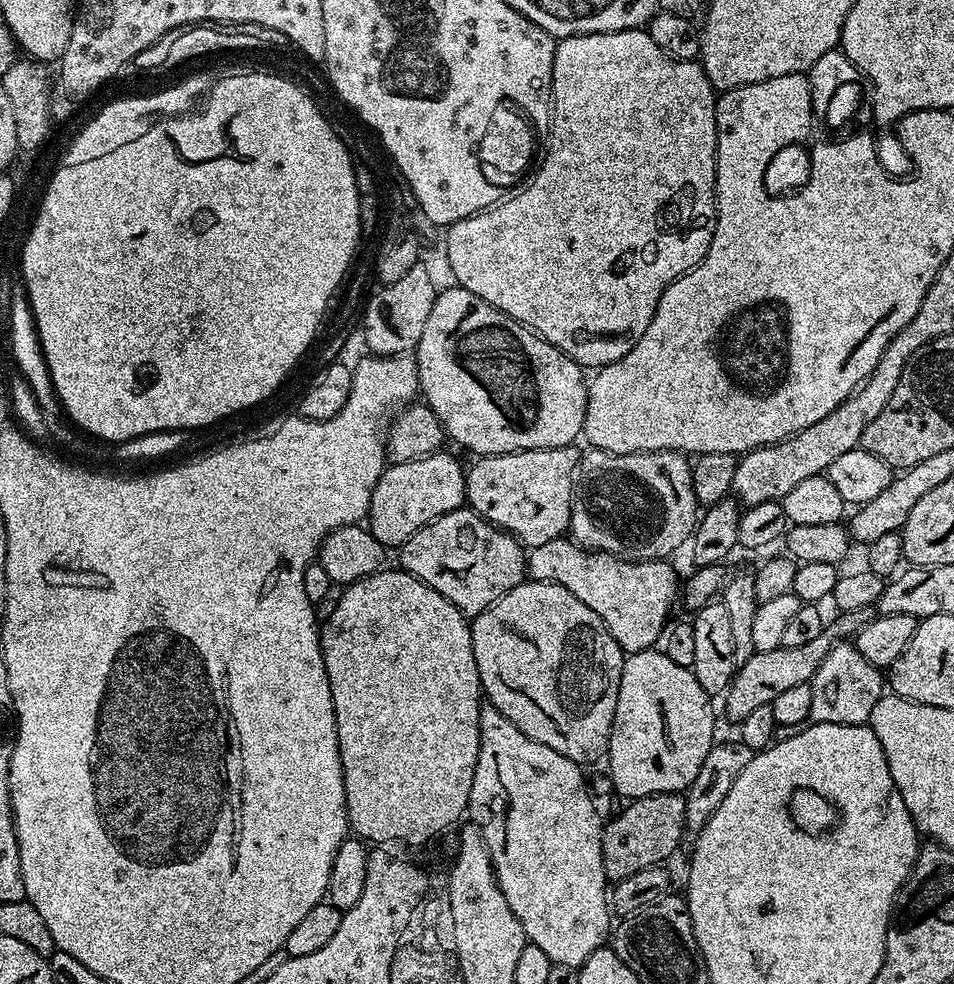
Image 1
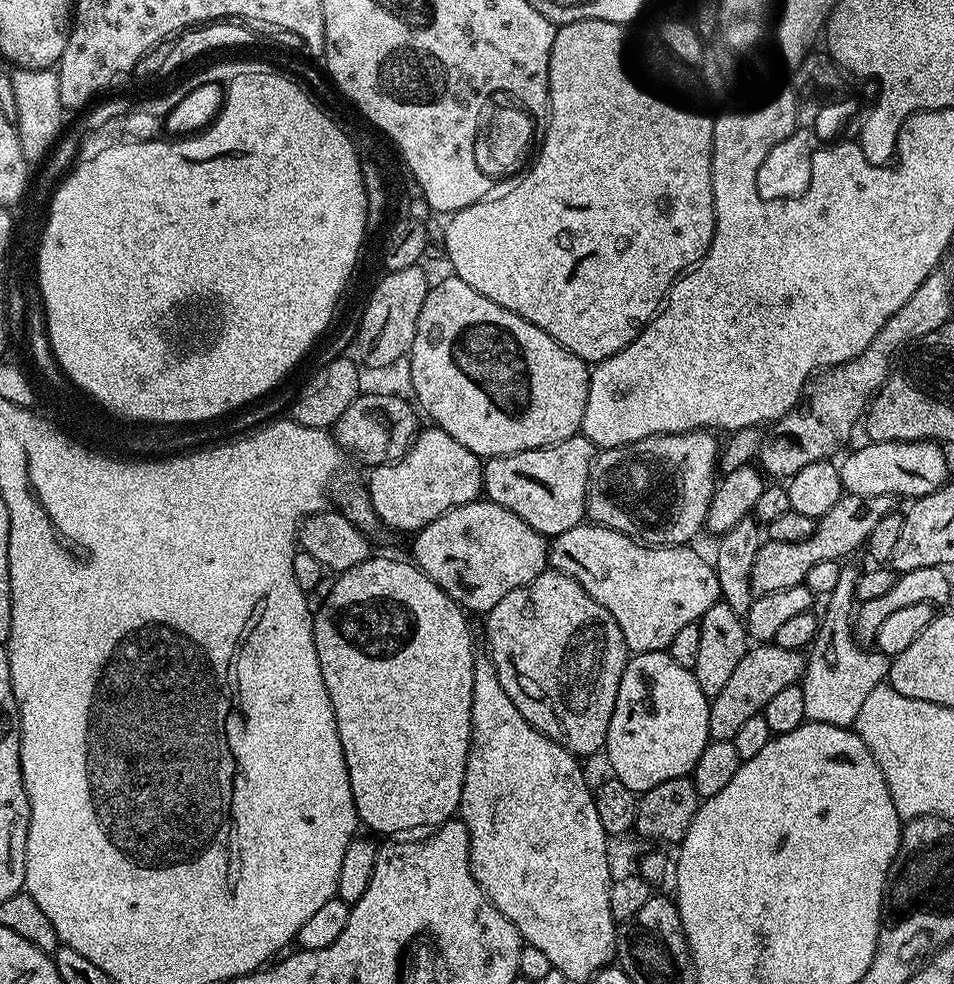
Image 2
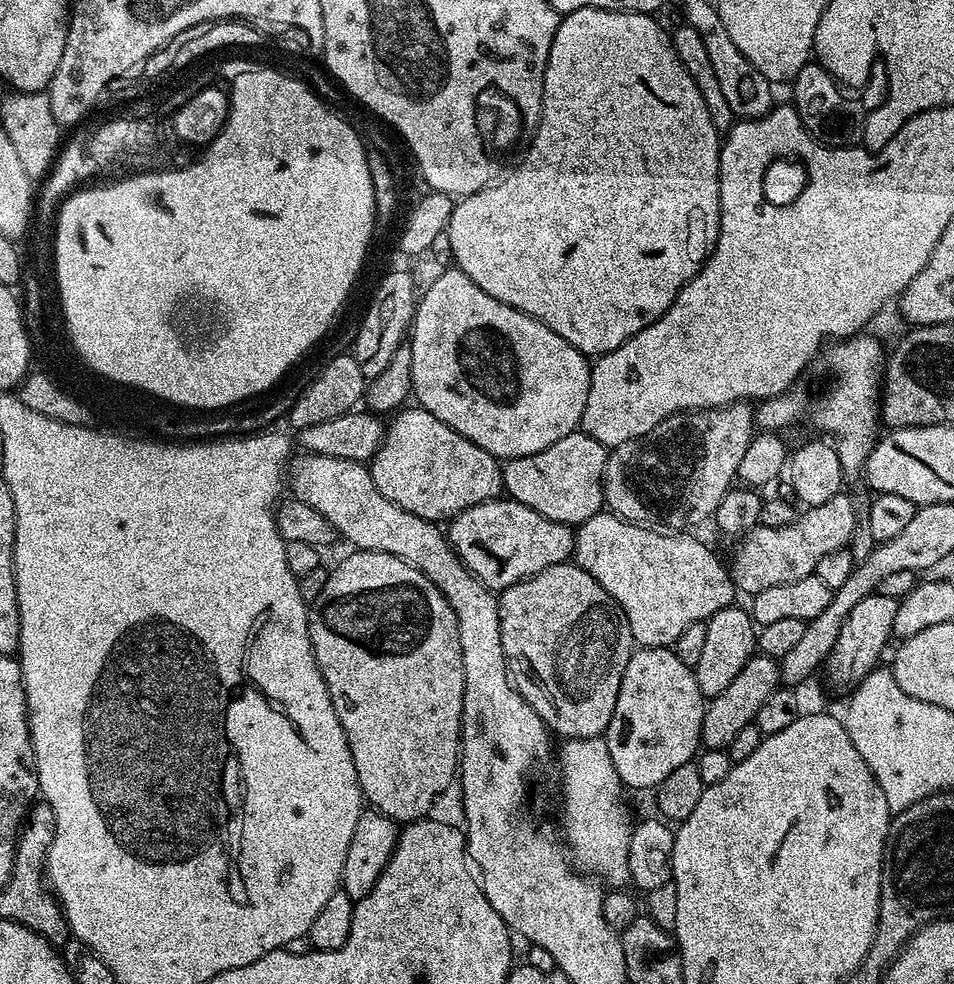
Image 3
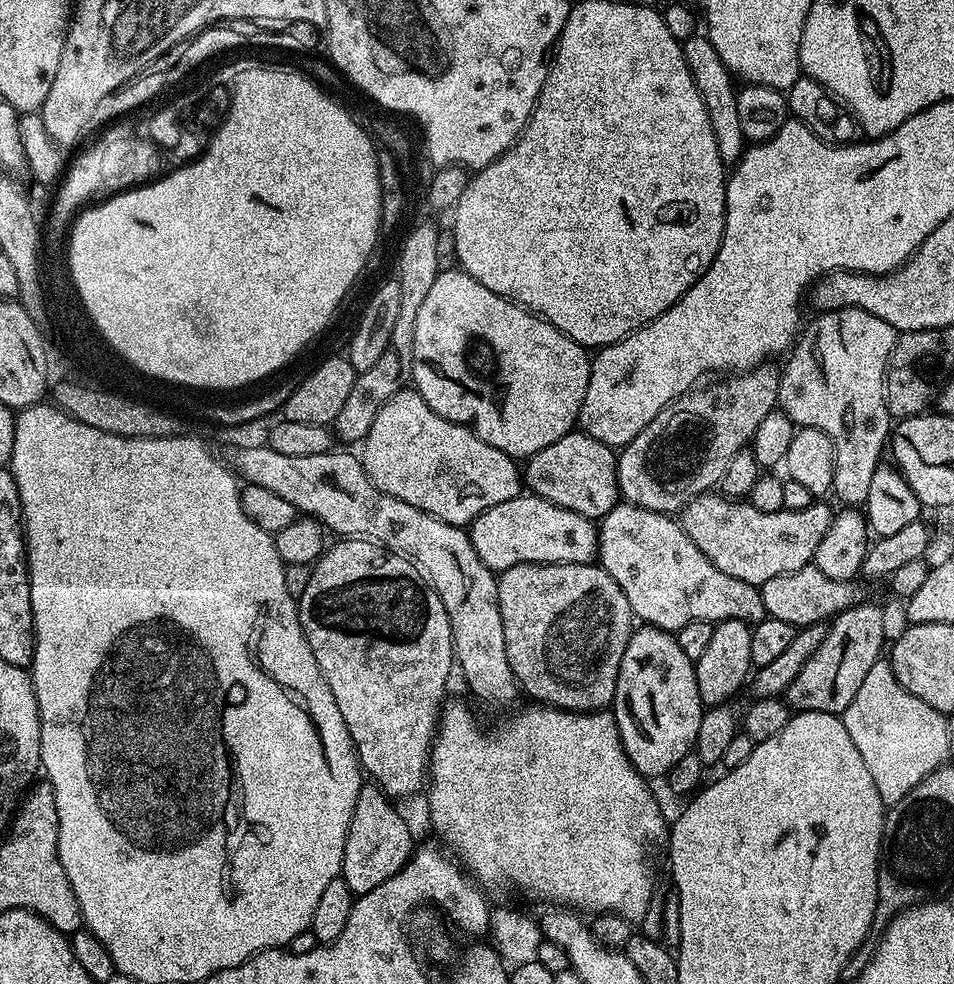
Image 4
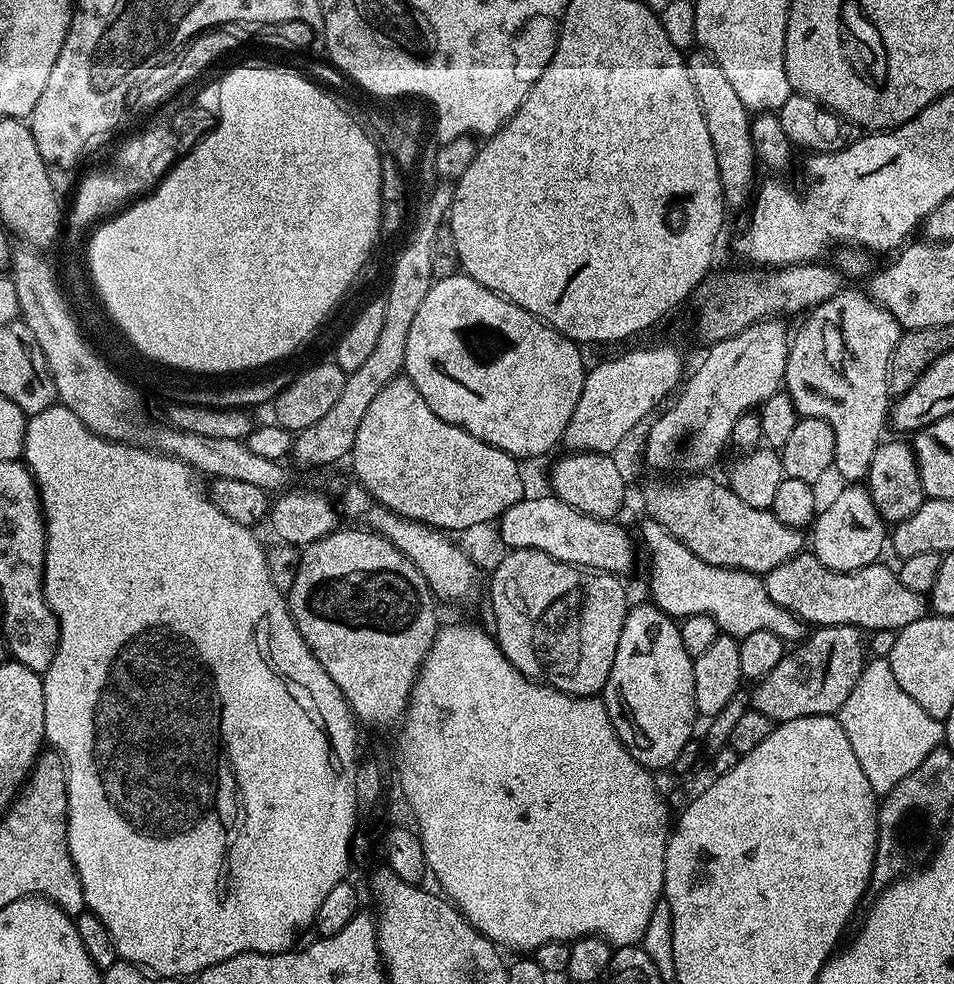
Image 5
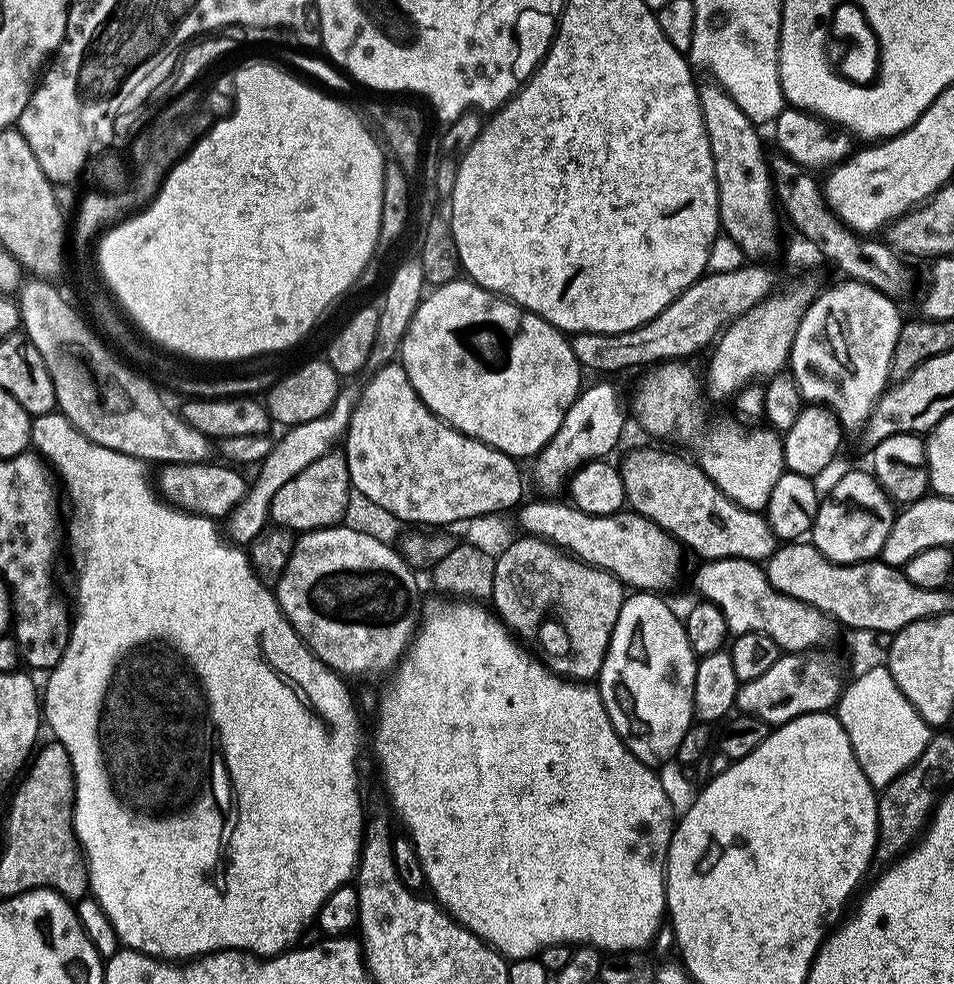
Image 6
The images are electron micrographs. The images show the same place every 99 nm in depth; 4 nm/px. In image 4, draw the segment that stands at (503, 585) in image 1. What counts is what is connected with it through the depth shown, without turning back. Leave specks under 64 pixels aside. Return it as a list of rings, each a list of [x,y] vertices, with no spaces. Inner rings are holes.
[[[531,494],[515,496],[510,502],[498,502],[498,506],[490,506],[490,510],[478,514],[470,525],[470,535],[478,558],[495,574],[519,564],[590,564],[598,556],[598,528],[589,517]]]

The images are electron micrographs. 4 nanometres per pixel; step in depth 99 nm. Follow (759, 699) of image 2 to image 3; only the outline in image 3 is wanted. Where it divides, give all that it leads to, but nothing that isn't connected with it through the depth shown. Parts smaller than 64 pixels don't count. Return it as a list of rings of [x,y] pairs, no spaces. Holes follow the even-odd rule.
[[[753,654],[738,674],[738,678],[734,678],[722,694],[713,697],[707,703],[700,735],[701,745],[707,750],[726,750],[730,742],[734,742],[739,731],[755,721],[758,710],[780,683],[780,665],[777,657]]]

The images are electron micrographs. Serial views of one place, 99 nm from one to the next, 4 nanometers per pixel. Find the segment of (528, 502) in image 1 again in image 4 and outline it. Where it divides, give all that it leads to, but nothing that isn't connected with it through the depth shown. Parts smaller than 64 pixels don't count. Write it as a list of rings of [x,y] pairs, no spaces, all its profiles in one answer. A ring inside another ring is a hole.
[[[573,430],[558,438],[558,442],[546,446],[546,450],[538,450],[533,456],[527,457],[525,464],[528,465],[523,465],[522,480],[531,495],[541,496],[551,504],[589,518],[602,518],[621,499],[616,477],[617,459],[617,453],[607,444],[598,442],[598,438],[587,436],[583,430]]]

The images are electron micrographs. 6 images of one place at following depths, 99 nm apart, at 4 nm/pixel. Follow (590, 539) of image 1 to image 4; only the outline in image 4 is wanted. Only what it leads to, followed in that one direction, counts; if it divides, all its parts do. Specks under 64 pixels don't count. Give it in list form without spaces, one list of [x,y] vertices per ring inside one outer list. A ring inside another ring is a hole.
[[[772,366],[751,368],[749,372],[729,375],[721,379],[724,380],[721,384],[710,385],[705,392],[693,390],[667,404],[654,418],[654,422],[650,422],[650,426],[646,426],[629,444],[619,449],[616,477],[621,497],[638,508],[676,514],[694,498],[711,493],[723,478],[727,464],[751,441],[752,435],[758,430],[758,422],[762,422],[766,414],[777,411],[780,399],[780,372],[768,367]],[[695,424],[700,427],[701,434],[708,437],[704,440],[704,461],[694,465],[692,473],[688,476],[688,455],[692,452],[692,427]]]

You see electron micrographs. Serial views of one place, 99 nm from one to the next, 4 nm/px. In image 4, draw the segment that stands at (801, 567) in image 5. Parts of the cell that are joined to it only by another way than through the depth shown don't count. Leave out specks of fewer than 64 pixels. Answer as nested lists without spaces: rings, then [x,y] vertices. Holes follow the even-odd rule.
[[[809,566],[790,574],[778,574],[778,578],[770,578],[765,584],[759,585],[759,589],[765,613],[782,622],[790,622],[799,630],[808,625],[819,625],[819,620],[831,621],[840,612],[861,603],[858,585],[859,583],[850,580],[826,578],[822,570]]]

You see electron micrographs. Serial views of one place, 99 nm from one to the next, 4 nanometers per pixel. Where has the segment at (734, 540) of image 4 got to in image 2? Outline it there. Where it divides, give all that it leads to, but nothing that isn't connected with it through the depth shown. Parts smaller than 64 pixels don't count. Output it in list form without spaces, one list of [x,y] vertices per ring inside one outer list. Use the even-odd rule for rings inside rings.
[[[847,494],[840,497],[834,506],[825,516],[816,520],[816,529],[810,538],[802,542],[774,542],[768,540],[761,543],[754,558],[753,572],[750,574],[753,597],[762,594],[774,594],[774,590],[786,590],[790,586],[803,584],[806,574],[818,562],[830,562],[831,560],[843,561],[844,556],[851,554],[855,548],[863,549],[874,526],[886,518],[894,510],[893,497],[886,494],[870,494],[869,496],[849,496]]]

